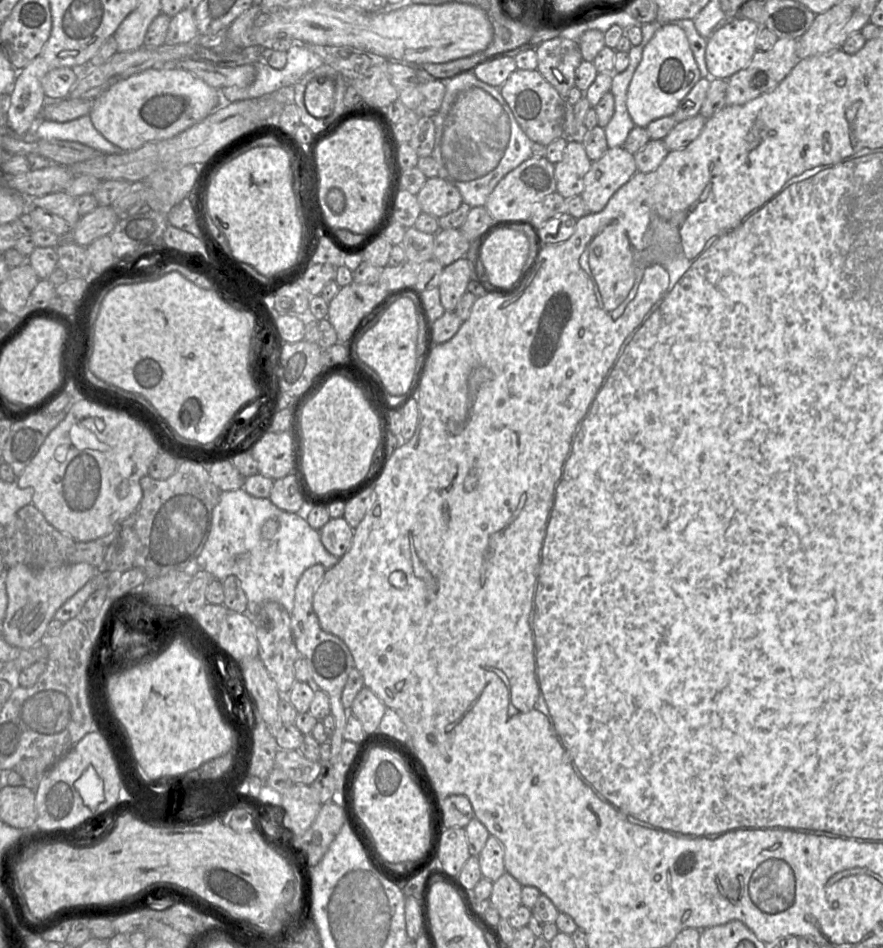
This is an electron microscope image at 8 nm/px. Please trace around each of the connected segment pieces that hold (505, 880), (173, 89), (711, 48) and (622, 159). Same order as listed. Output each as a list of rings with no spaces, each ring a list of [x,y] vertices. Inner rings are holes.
[[[505,872],[493,883],[492,894],[489,900],[501,918],[509,919],[522,905],[522,887],[523,886],[508,872]]]
[[[149,68],[112,84],[99,95],[89,113],[94,127],[123,151],[132,151],[152,141],[172,138],[199,123],[223,103],[218,89],[192,73],[174,68]]]
[[[738,16],[707,39],[705,61],[711,78],[729,79],[748,66],[756,52],[760,26]]]
[[[624,147],[609,148],[598,160],[593,161],[585,176],[581,198],[588,213],[598,213],[611,197],[638,172],[634,154]]]

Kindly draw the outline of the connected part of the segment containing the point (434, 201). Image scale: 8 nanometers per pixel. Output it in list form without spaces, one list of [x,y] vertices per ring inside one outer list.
[[[438,176],[428,178],[416,198],[421,213],[437,219],[456,211],[463,203],[458,189]]]

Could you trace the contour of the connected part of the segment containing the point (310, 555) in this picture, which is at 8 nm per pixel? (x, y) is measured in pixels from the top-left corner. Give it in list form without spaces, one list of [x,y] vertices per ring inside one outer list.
[[[243,488],[232,491],[224,491],[220,493],[218,504],[215,506],[212,512],[212,520],[210,532],[208,534],[208,538],[204,544],[204,547],[200,553],[200,555],[195,559],[195,569],[203,569],[208,572],[213,579],[224,580],[230,575],[236,576],[240,582],[243,591],[247,597],[248,605],[246,614],[250,615],[251,611],[255,611],[260,605],[265,602],[274,601],[281,604],[291,616],[291,611],[294,606],[295,599],[295,589],[296,585],[306,569],[316,564],[322,565],[324,568],[329,569],[336,565],[339,561],[339,558],[331,555],[323,546],[319,531],[313,529],[305,519],[304,513],[291,513],[286,512],[278,507],[276,507],[269,498],[255,498],[249,495]]]

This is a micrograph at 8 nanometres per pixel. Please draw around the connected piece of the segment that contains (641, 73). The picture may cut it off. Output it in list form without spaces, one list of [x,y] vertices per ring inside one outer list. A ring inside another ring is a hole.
[[[674,23],[662,24],[645,46],[627,93],[627,109],[636,127],[669,117],[682,99],[701,79],[701,74],[683,29]]]

